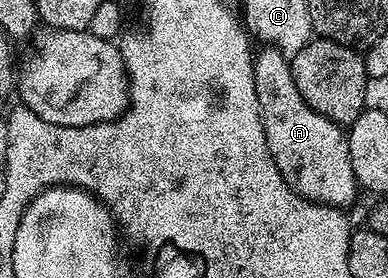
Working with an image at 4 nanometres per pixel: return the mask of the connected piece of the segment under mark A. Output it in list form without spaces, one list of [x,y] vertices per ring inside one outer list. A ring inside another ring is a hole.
[[[265,47],[255,57],[255,80],[265,119],[265,138],[286,183],[314,203],[356,202],[359,186],[352,170],[348,140],[342,126],[306,105],[293,82],[290,58],[277,48]]]

